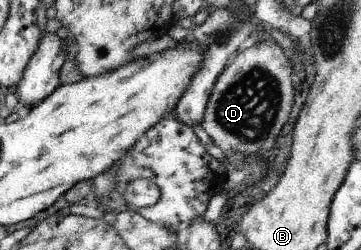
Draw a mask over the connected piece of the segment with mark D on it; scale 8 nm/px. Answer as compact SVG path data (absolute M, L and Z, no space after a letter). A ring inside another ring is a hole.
M260 39L242 50L234 62L220 72L206 102L200 125L222 153L267 154L276 147L279 132L293 104L295 91L290 75L294 66L292 57L274 40Z

